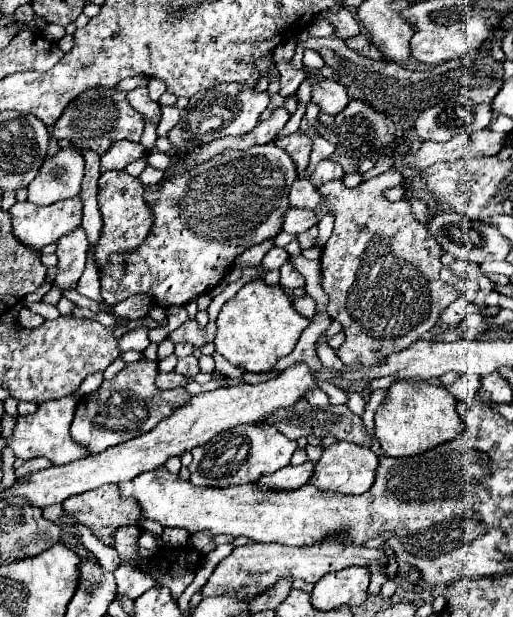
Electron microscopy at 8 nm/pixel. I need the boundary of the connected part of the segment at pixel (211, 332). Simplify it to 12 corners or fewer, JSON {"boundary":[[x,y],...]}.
{"boundary":[[188,319],[170,333],[174,343],[190,343],[202,349],[216,335],[216,323],[200,329],[196,319]]}

